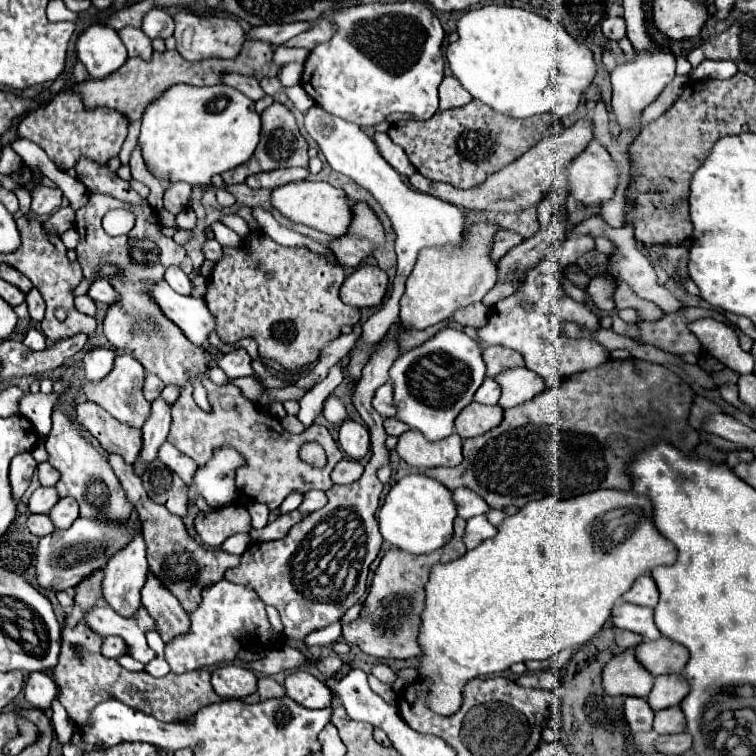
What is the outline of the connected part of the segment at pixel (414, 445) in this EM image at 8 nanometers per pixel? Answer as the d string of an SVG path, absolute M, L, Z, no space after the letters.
M408 430L398 438L398 456L412 468L426 470L438 466L458 466L462 462L462 438L452 434L444 440L430 442L418 430Z

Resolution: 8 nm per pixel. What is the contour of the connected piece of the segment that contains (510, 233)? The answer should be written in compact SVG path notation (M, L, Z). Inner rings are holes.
M500 230L500 232L496 234L496 242L494 242L494 248L492 248L494 260L498 262L504 254L510 252L510 248L518 246L520 242L524 242L524 236L522 236L522 234L518 234L518 232L514 232L514 230Z

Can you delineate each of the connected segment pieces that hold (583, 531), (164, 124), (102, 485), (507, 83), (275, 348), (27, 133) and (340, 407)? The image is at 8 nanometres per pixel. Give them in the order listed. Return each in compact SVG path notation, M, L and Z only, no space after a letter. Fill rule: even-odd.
M596 490L568 500L544 498L526 504L518 514L504 518L494 538L484 540L474 550L468 550L462 558L434 564L430 570L426 602L416 636L422 648L416 678L420 682L430 682L426 690L430 710L440 716L452 716L462 706L462 690L468 680L504 672L516 662L548 660L564 648L586 644L604 626L614 602L630 590L634 580L642 574L650 574L656 566L674 564L676 554L678 550L674 544L662 538L662 534L654 528L652 504L642 494ZM614 508L630 508L632 512L638 512L640 524L630 510ZM596 518L598 528L604 528L604 536L594 530L594 544L608 544L608 548L616 546L606 554L592 544L592 526Z
M178 84L178 86L168 88L156 102L152 102L152 104L146 108L146 112L144 112L144 116L142 116L142 134L140 134L138 146L142 146L142 156L144 156L144 160L146 160L148 168L150 168L150 172L152 172L156 178L160 178L160 180L164 180L164 182L188 182L188 184L194 186L194 184L210 184L210 178L212 178L214 174L222 174L222 172L226 172L226 170L232 170L232 168L236 168L236 166L248 162L248 160L252 158L256 146L258 146L258 140L260 140L260 114L254 110L254 100L246 98L242 92L238 92L238 90L234 90L234 88L226 86L226 84L202 86L202 88L200 88L200 86Z
M54 410L52 422L52 430L46 438L46 450L48 462L60 472L60 480L56 484L58 494L76 498L76 502L80 504L80 516L124 522L134 510L134 504L126 498L126 492L122 490L108 460L104 460L94 444L82 436L82 426L78 426L72 416L62 410Z
M488 4L484 8L470 10L458 20L458 36L460 38L446 50L446 60L452 68L452 74L474 98L506 116L530 118L552 112L554 116L564 118L576 110L582 94L596 76L596 64L590 48L576 42L562 22L548 20L530 10L507 4Z
M254 230L240 248L224 246L224 256L214 264L208 278L204 302L216 318L216 334L222 342L234 344L242 338L252 338L258 344L258 356L262 360L274 360L280 366L294 370L316 362L322 348L340 336L342 326L354 326L360 322L362 312L354 306L346 306L338 296L344 278L342 266L330 262L322 254L316 254L306 246L280 246L264 232L258 234L258 230ZM270 270L274 276L266 278L266 272Z
M66 90L60 92L50 104L30 112L20 122L18 134L20 138L36 142L58 166L74 168L82 156L88 156L100 164L106 164L112 156L118 156L120 146L126 140L126 126L128 120L119 112L108 108L96 108L88 112L84 110L80 96Z
M328 396L324 402L322 413L324 418L328 418L330 422L342 422L346 418L346 408L336 396Z

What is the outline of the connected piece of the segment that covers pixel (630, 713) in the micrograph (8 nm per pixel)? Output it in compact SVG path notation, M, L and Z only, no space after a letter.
M628 696L626 702L624 702L624 716L628 720L628 726L630 726L632 734L636 734L636 732L650 732L652 730L654 710L646 702L646 698Z

